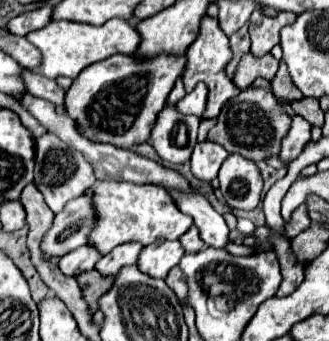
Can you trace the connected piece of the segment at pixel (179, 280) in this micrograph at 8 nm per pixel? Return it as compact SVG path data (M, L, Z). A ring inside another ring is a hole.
M175 266L175 268L169 272L169 276L165 278L165 282L167 282L167 286L177 294L177 298L179 298L179 300L183 300L183 298L187 296L187 282L185 282L185 274L181 274L181 268L179 268L179 266Z

